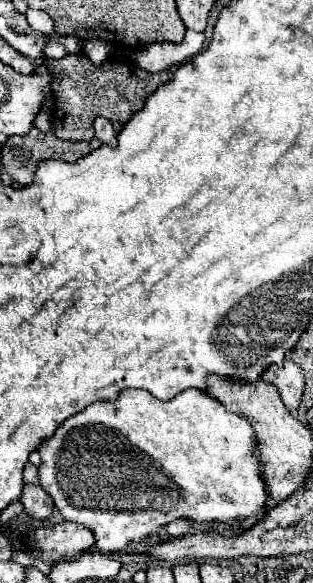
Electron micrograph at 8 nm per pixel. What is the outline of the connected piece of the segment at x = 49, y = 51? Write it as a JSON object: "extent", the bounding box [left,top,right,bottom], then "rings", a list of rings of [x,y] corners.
{"extent":[44,35,66,59],"rings":[[[57,35],[51,36],[49,42],[44,48],[44,57],[51,59],[60,59],[66,55],[64,47],[59,43]]]}

